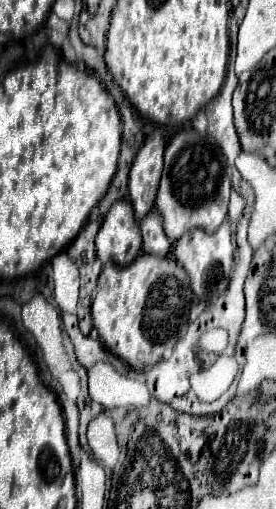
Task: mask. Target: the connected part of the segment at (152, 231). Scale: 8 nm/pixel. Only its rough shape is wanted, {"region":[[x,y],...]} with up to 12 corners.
{"region":[[149,212],[139,222],[143,252],[167,256],[171,242],[161,216]]}

